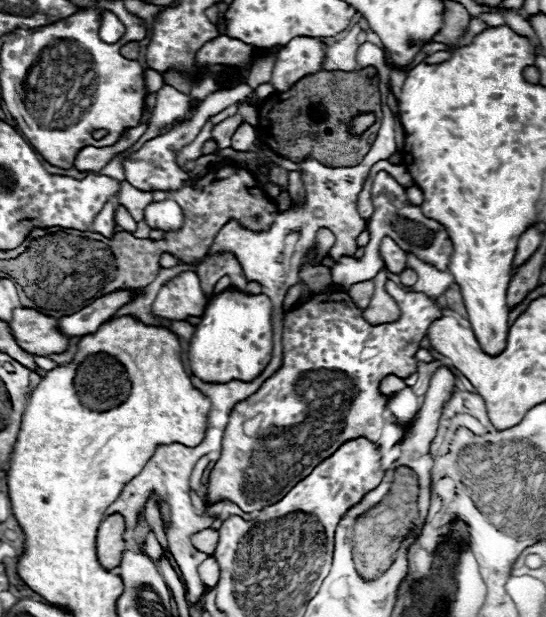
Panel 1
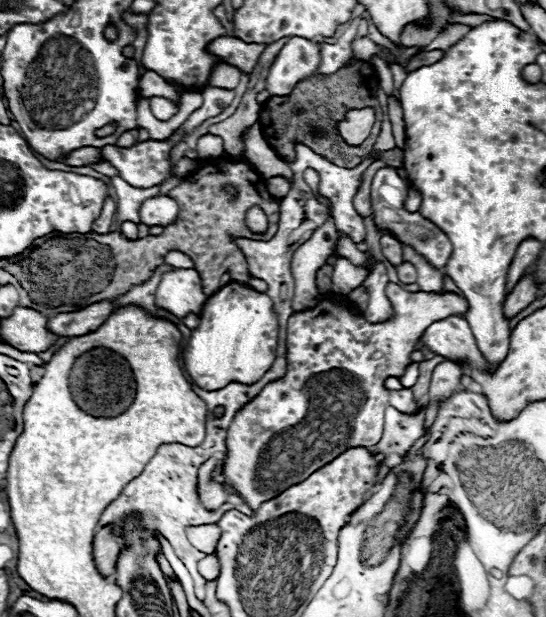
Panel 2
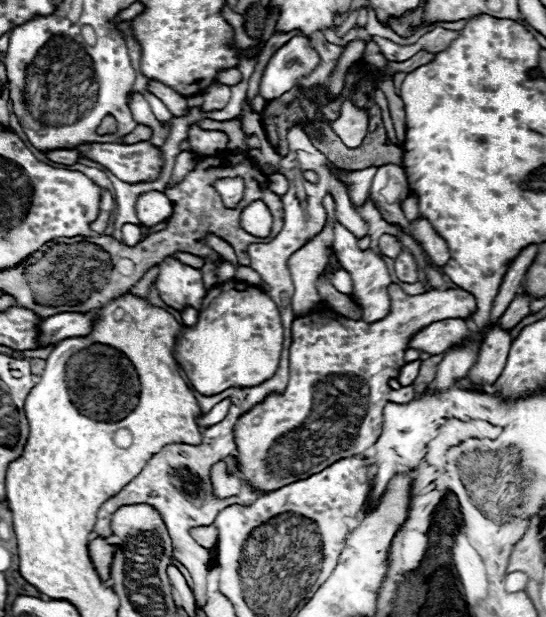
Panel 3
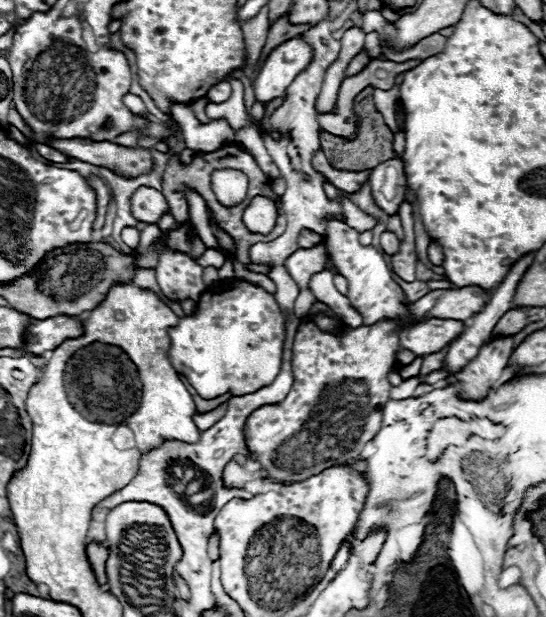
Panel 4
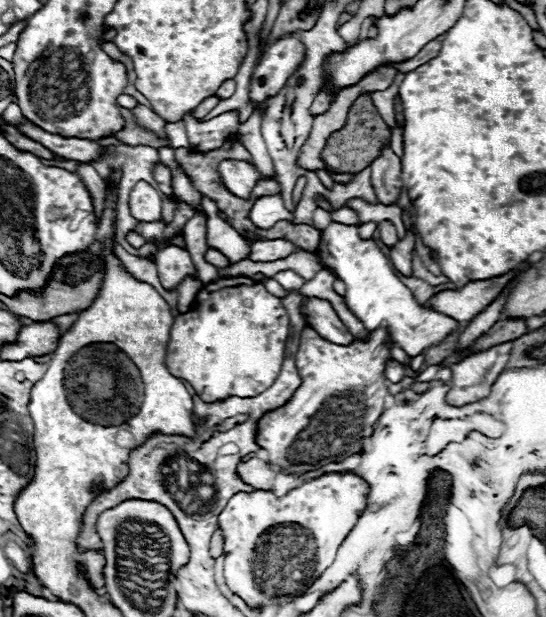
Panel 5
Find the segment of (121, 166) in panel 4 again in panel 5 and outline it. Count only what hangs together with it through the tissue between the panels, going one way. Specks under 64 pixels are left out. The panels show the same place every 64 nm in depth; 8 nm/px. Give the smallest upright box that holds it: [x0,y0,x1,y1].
[14,120,102,162]

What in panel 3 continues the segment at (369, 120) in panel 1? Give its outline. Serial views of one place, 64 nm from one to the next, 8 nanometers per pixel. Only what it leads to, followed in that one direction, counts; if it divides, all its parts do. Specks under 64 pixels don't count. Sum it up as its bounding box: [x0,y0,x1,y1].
[330,100,368,148]

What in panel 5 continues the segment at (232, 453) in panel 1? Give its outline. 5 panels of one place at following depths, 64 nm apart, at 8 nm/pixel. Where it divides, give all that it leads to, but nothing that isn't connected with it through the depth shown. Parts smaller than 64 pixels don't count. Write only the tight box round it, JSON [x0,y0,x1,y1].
[256,270,516,474]

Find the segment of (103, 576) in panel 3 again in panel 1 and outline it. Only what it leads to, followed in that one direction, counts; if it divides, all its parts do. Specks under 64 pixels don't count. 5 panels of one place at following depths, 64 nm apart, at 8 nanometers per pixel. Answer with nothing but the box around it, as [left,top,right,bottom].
[96,514,124,570]

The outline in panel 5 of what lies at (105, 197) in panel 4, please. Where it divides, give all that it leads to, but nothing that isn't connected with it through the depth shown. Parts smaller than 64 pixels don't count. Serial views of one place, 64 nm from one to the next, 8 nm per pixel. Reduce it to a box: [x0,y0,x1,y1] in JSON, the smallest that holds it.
[76,162,106,218]

